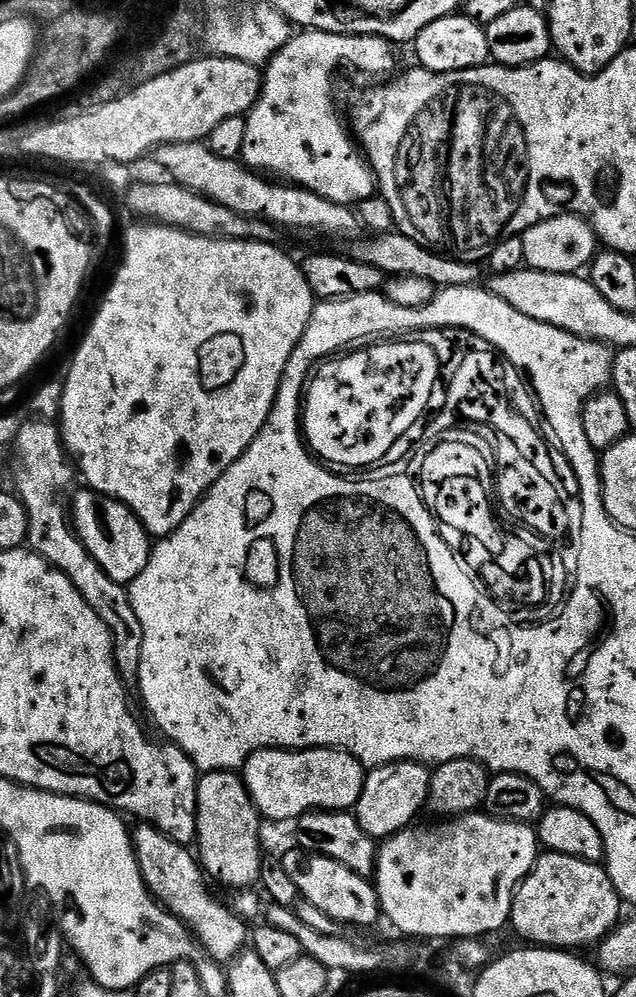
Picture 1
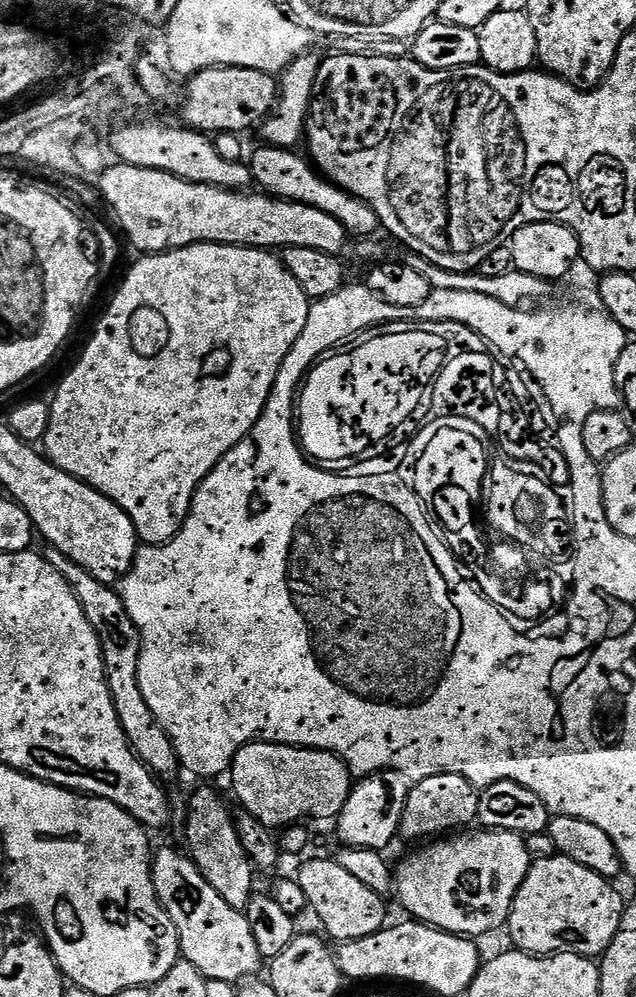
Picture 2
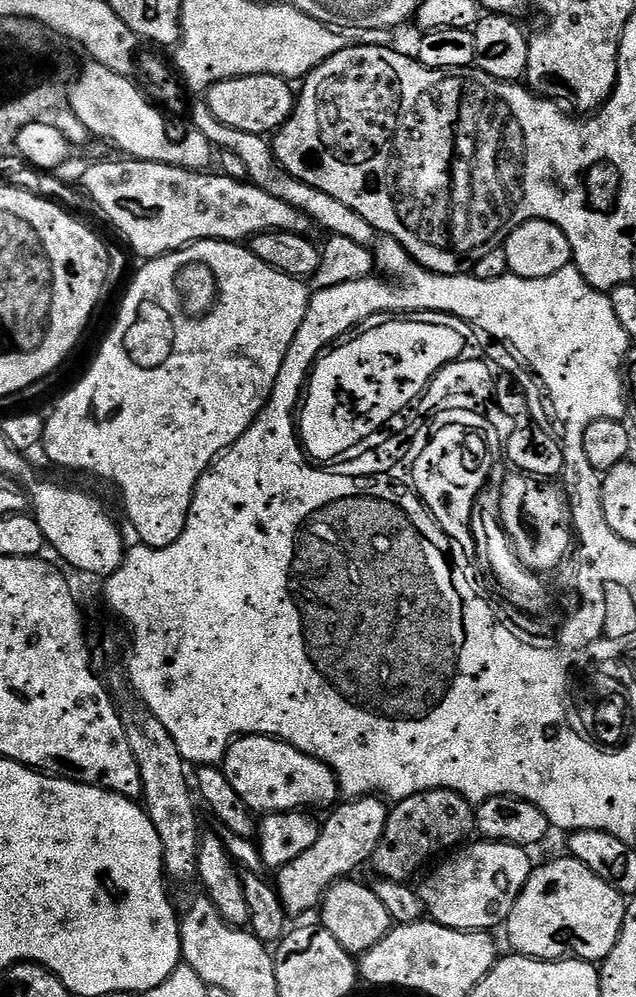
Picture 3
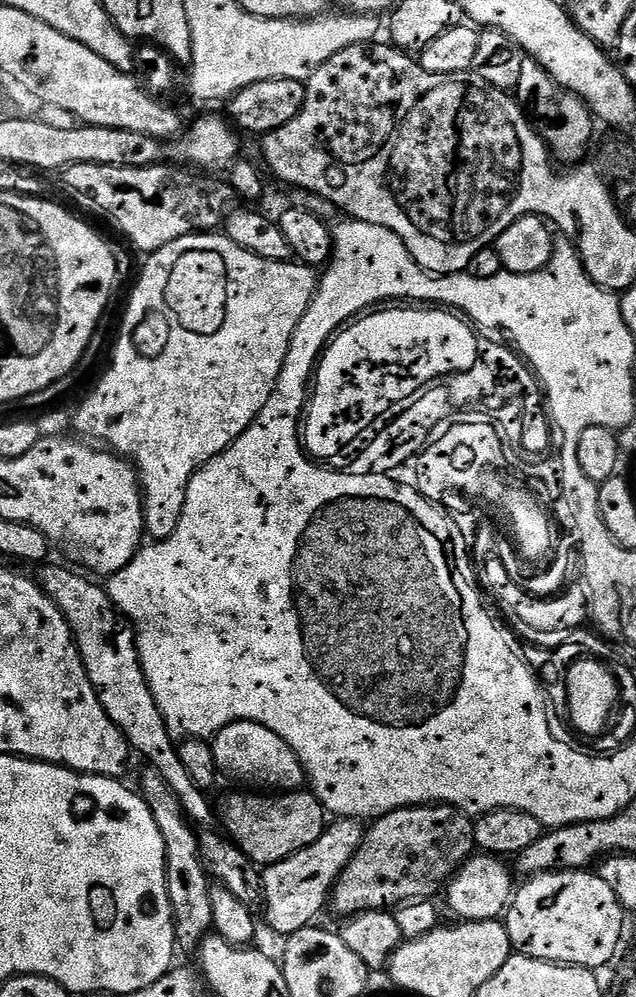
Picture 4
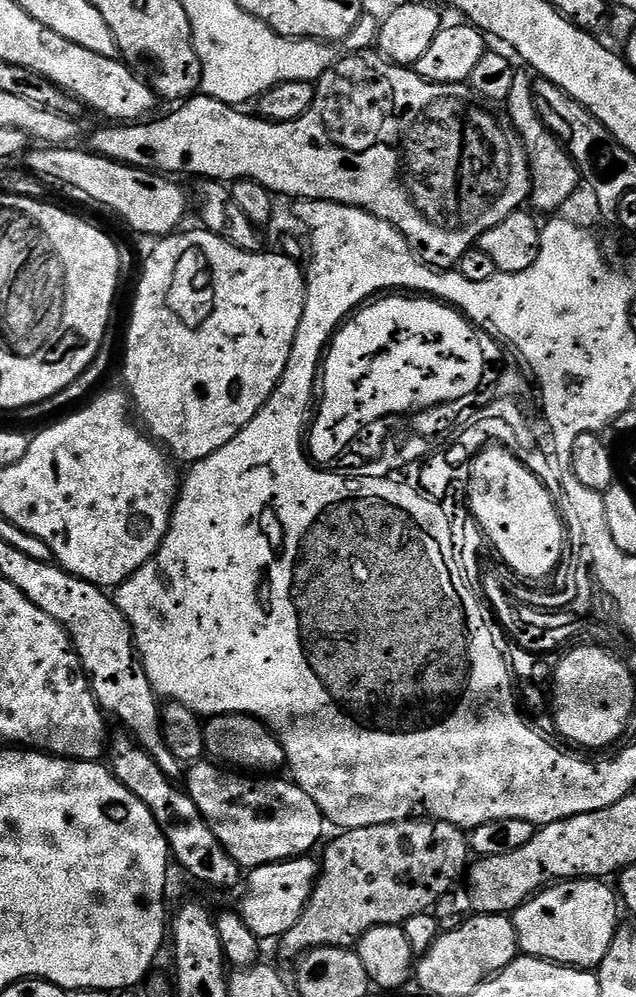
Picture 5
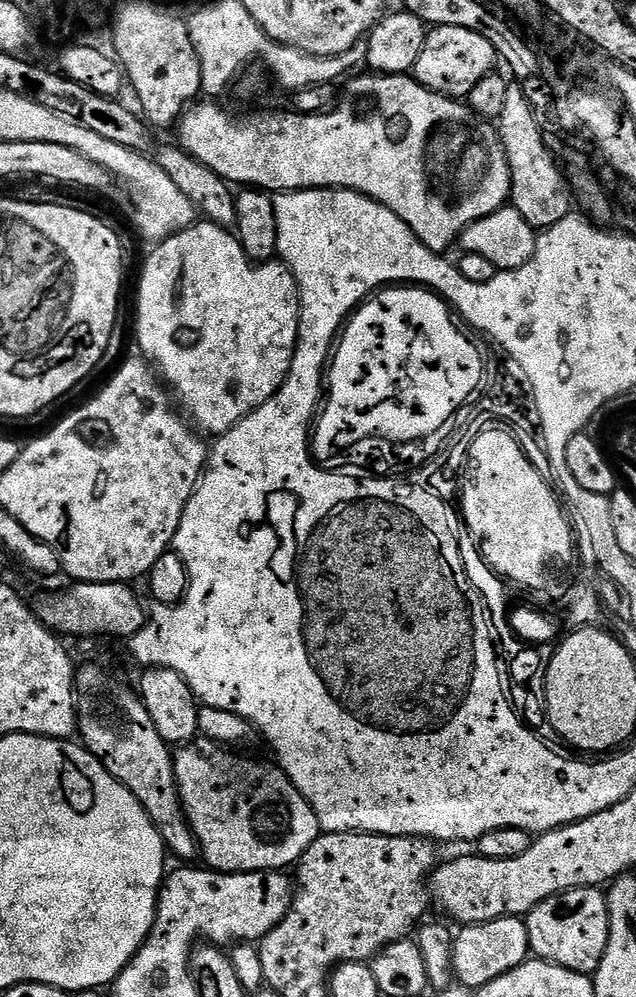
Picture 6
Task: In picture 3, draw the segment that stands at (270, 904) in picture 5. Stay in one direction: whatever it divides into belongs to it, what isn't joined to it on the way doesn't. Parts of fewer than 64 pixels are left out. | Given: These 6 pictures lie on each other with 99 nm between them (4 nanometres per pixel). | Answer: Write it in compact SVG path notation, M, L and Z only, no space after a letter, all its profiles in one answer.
M376 794L348 798L337 803L327 813L328 821L323 821L318 842L314 842L314 846L306 850L306 854L298 854L294 862L279 869L277 876L280 877L274 880L274 887L280 894L280 901L284 903L284 911L295 914L308 912L312 907L313 911L337 880L351 877L355 873L352 871L363 864L365 867L378 850L382 834L386 834L389 811L389 805Z

